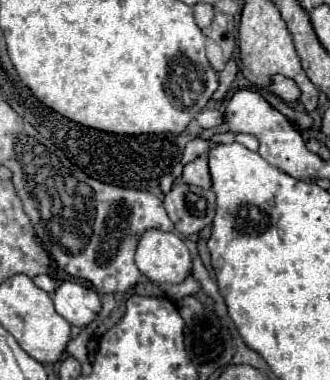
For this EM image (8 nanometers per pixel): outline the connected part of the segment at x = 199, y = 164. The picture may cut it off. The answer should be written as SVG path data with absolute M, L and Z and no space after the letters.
M204 152L202 156L198 156L194 162L184 166L182 172L182 180L190 186L198 186L198 188L210 188L212 180L210 180L210 172L208 172L208 154Z

